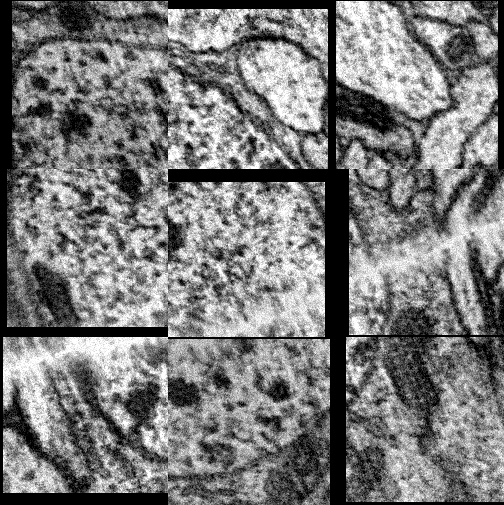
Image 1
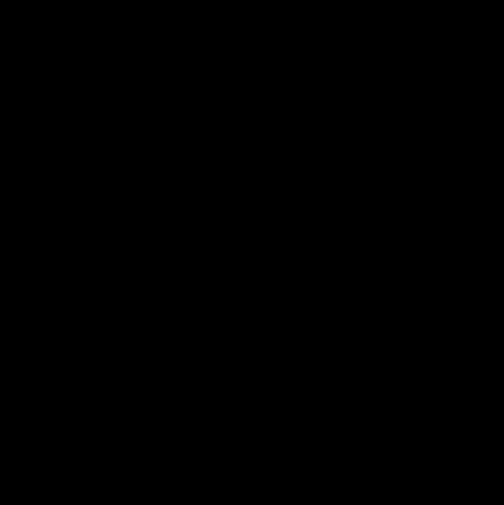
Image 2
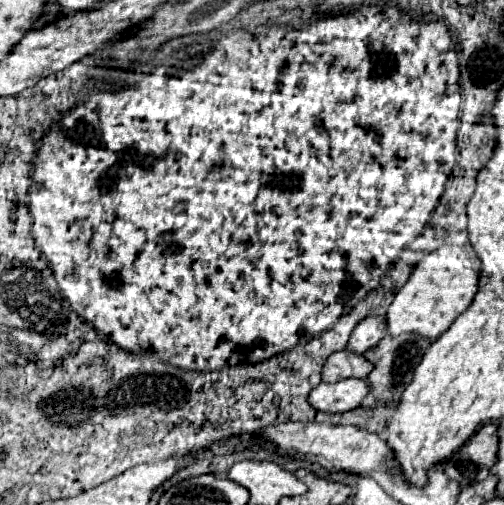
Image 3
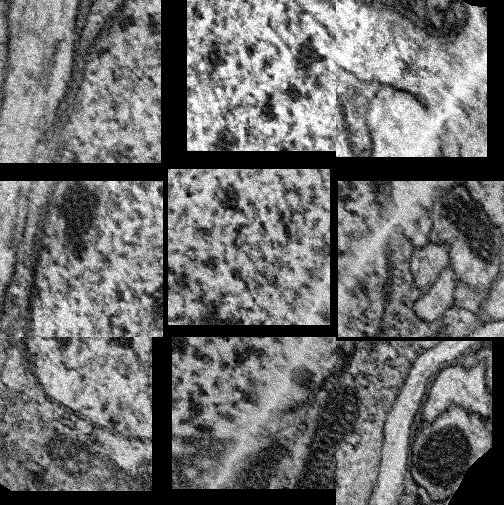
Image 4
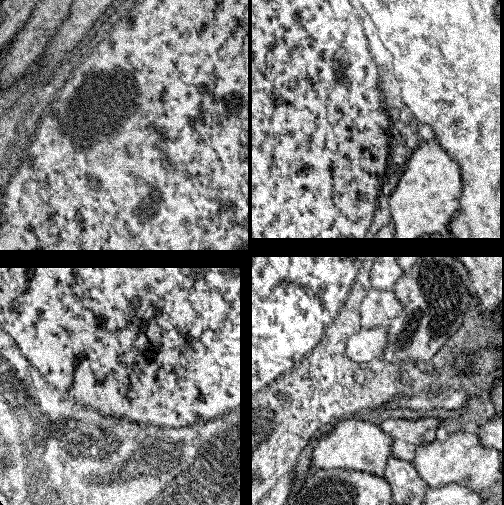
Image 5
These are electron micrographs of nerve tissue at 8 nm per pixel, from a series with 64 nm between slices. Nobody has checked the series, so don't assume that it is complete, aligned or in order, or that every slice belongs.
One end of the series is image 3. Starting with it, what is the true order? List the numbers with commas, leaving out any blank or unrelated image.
3, 1, 4, 5

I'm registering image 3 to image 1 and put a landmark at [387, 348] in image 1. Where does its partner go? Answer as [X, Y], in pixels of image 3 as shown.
[152, 373]

